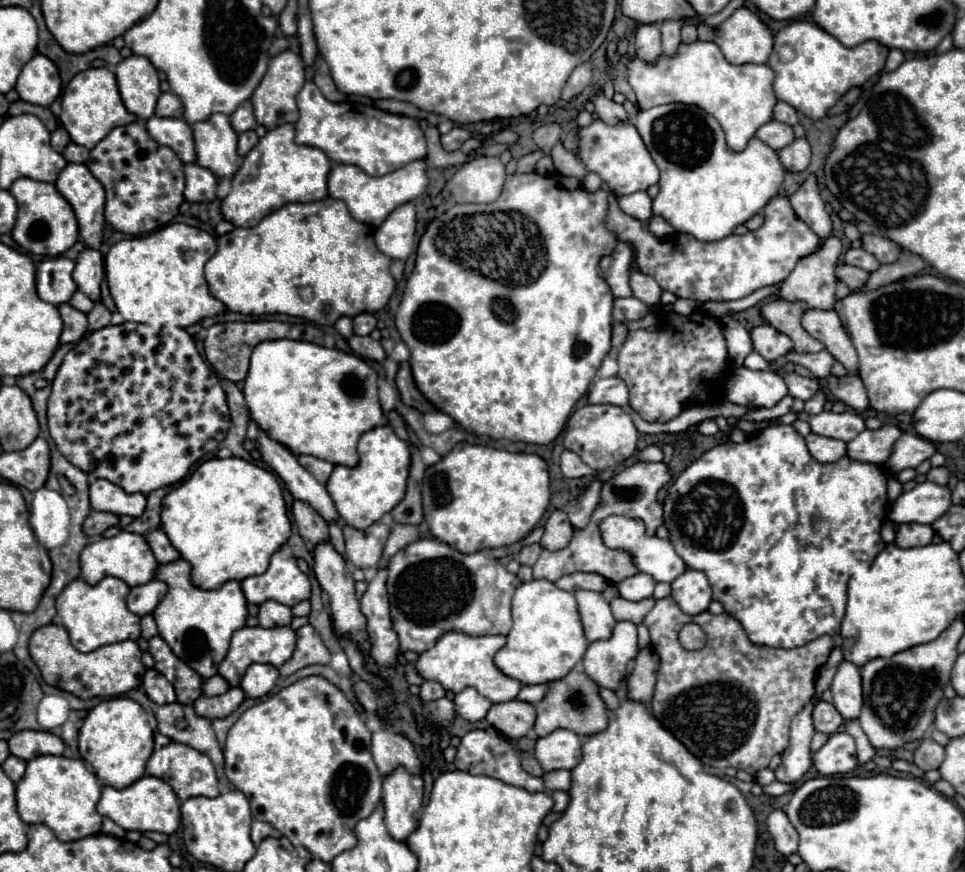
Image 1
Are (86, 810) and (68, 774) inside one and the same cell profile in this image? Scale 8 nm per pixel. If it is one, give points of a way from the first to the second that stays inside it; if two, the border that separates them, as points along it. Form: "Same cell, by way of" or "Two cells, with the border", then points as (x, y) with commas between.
Same cell, by way of (69, 781)

